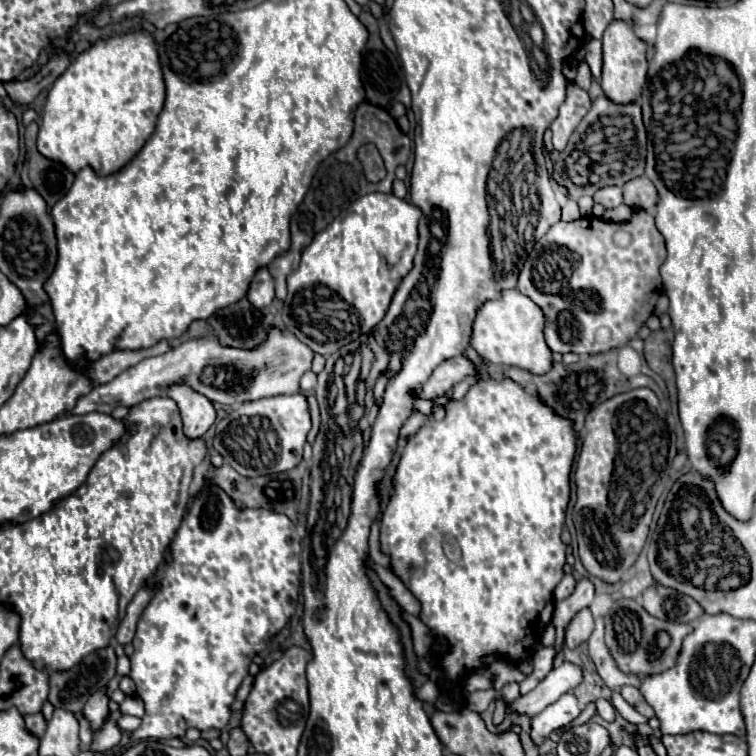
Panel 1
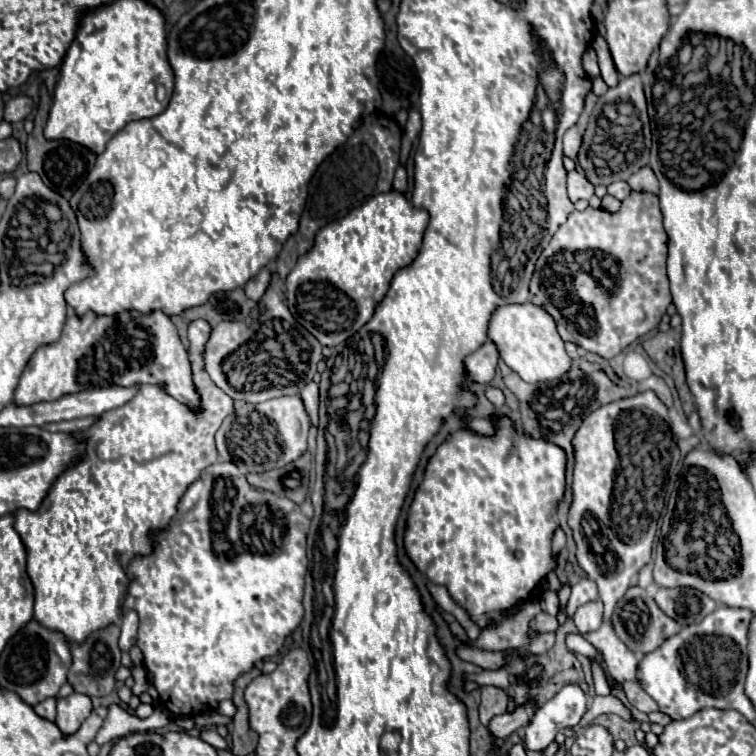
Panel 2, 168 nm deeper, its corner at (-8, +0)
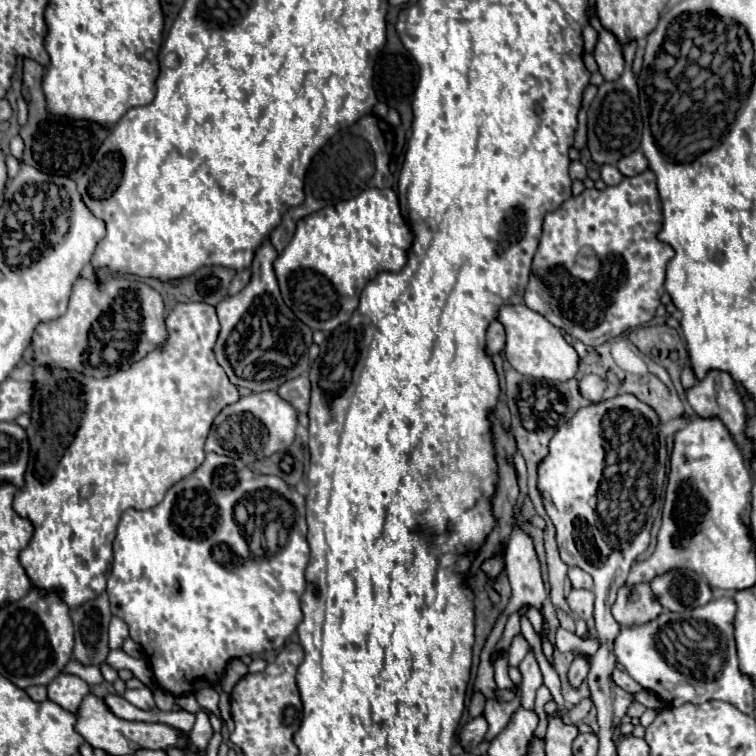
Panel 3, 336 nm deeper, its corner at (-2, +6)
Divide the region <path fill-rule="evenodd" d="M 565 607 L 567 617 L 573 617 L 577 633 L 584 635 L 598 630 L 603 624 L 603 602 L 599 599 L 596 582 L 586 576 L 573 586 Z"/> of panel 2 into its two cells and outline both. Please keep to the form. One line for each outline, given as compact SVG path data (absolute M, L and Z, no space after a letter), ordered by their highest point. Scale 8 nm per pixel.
M586 576L581 577L580 580L571 587L571 595L565 607L567 617L573 617L577 608L585 605L586 602L597 601L597 599L599 599L596 582Z
M597 601L586 602L585 605L579 606L574 613L573 621L575 622L577 633L584 635L591 631L598 630L603 624L603 602Z

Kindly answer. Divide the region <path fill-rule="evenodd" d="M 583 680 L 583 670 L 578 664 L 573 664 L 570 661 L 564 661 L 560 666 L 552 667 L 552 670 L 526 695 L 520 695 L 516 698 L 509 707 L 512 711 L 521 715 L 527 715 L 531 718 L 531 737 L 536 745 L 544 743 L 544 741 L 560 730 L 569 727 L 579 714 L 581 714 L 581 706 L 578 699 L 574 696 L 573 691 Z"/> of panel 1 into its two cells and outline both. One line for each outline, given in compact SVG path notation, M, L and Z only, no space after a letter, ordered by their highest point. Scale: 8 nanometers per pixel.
M564 661L560 666L552 667L546 678L534 690L518 696L509 704L509 707L516 713L533 718L564 694L573 692L582 680L582 667L570 661Z
M573 692L564 694L553 704L546 706L542 712L531 718L531 737L536 745L544 741L560 730L569 727L578 715L581 714L581 706Z

